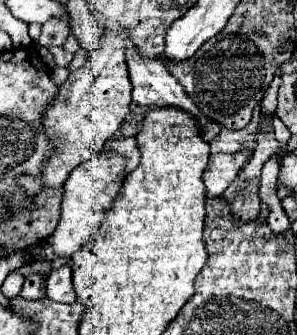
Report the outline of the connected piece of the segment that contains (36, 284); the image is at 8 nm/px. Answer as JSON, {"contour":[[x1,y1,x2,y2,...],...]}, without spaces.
{"contour":[[30,275,20,289,20,297,24,299,40,299,42,297,42,275]]}

